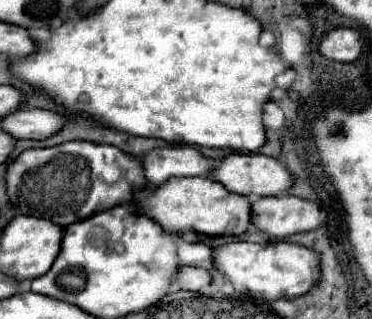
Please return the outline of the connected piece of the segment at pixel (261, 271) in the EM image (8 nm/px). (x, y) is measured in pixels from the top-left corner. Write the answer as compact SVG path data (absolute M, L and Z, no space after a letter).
M232 242L214 250L216 268L228 276L236 292L256 294L266 300L298 298L314 290L320 282L320 254L292 242Z

